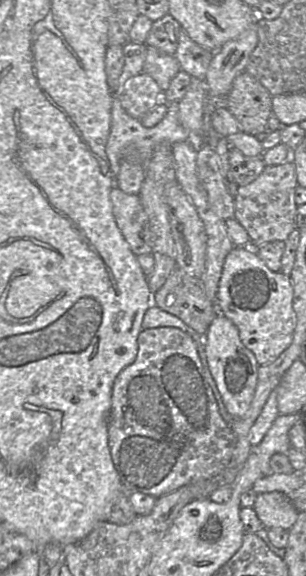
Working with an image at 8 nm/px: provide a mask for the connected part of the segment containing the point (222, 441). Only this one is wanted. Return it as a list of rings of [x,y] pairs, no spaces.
[[[174,327],[143,329],[137,342],[135,361],[117,375],[113,384],[108,443],[122,492],[140,492],[158,499],[225,470],[232,462],[237,437],[220,414],[197,345],[189,334]]]

